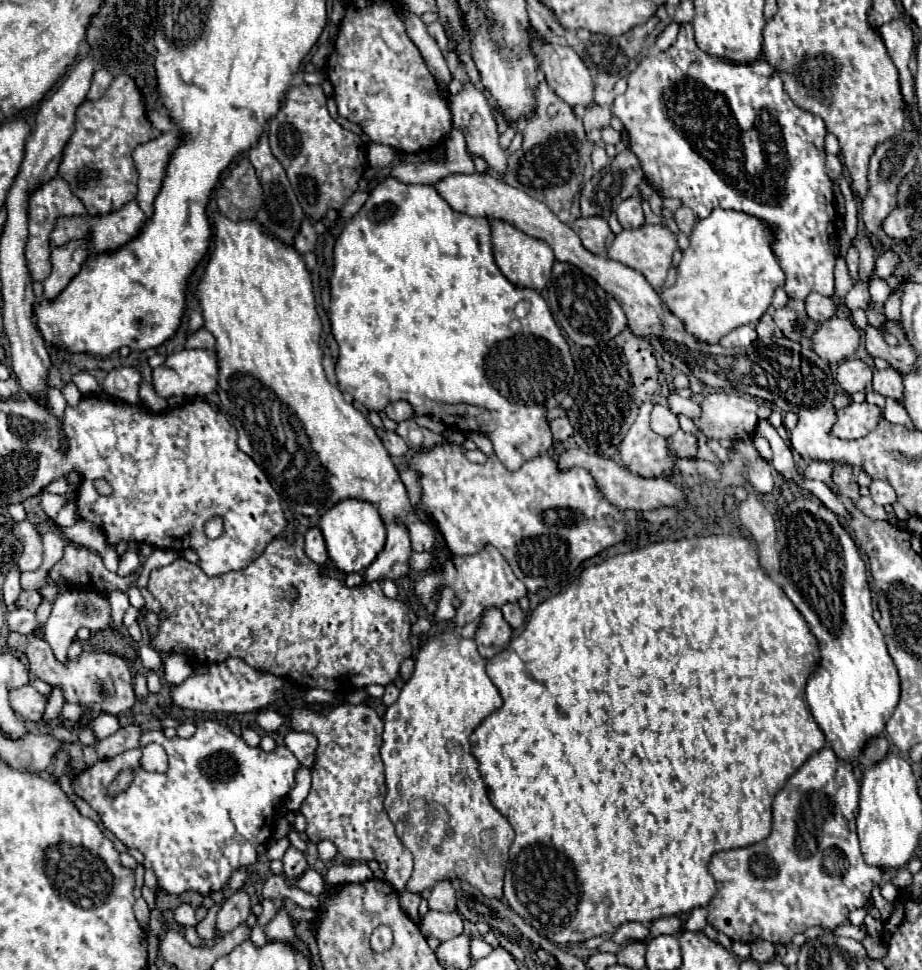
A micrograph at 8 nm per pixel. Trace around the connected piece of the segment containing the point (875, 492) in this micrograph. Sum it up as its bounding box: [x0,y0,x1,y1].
[869,480,895,506]

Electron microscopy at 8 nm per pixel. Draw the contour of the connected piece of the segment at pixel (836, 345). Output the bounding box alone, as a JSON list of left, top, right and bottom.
[811,316,861,366]

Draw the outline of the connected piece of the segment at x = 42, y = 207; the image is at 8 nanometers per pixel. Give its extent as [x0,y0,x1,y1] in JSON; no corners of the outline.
[25,176,87,282]

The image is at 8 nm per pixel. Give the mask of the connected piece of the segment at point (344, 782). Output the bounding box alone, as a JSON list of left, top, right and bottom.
[277,704,413,892]

